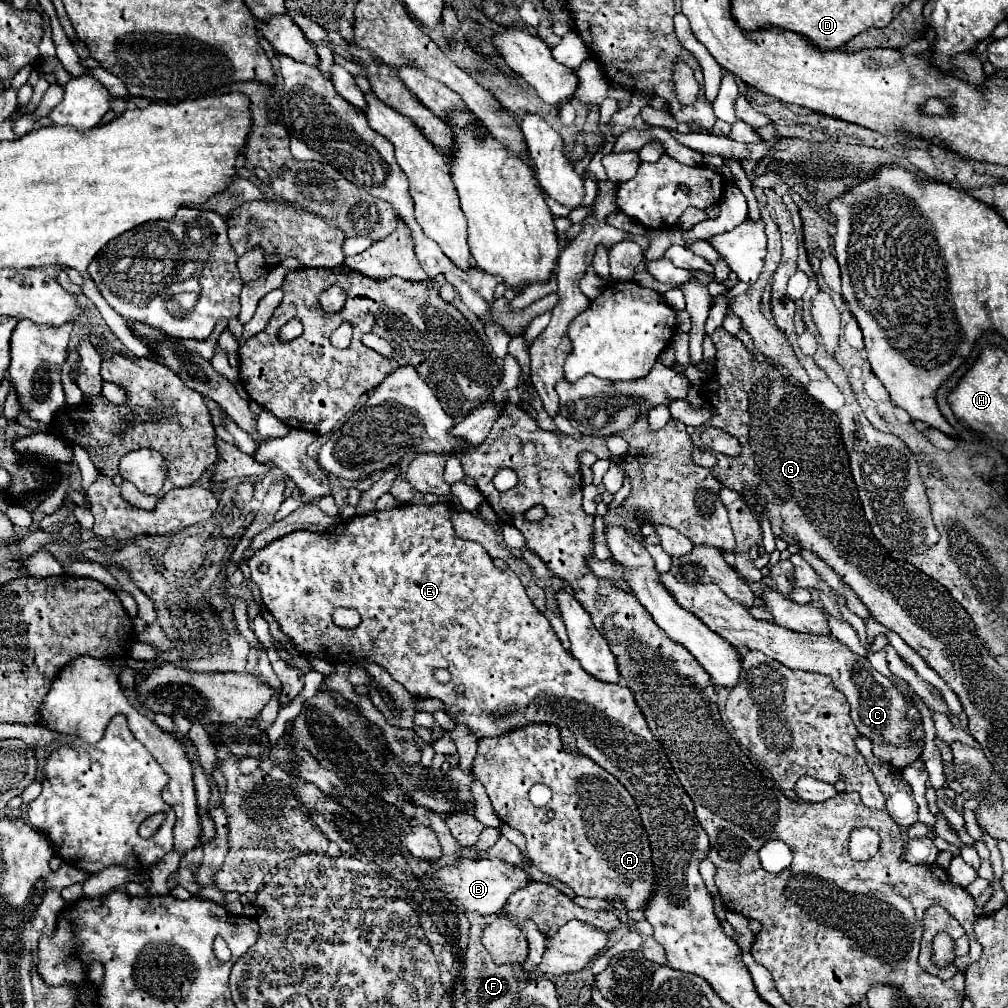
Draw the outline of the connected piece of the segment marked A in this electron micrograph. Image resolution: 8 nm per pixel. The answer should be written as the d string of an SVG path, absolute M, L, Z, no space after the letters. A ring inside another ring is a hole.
M532 724L532 726L526 726L526 728L520 728L520 730L514 730L512 734L506 734L504 738L484 738L478 742L478 754L474 758L474 774L478 776L478 780L484 784L486 788L486 794L492 802L492 808L496 810L496 814L500 816L502 822L506 822L508 826L520 830L524 836L526 836L526 844L528 844L528 856L532 858L534 866L538 866L542 872L562 880L564 884L568 884L578 896L586 896L586 898L604 898L604 900L618 900L622 902L628 910L644 910L646 904L650 902L652 898L652 890L656 888L656 874L654 874L654 866L652 866L652 850L650 850L650 842L648 842L648 834L642 826L642 820L640 820L640 814L638 814L638 808L632 800L632 796L626 792L626 788L612 776L608 774L604 768L596 766L590 758L584 758L582 754L578 754L576 758L572 758L572 754L568 754L564 750L564 746L560 746L560 728L556 726L544 726L544 724ZM536 782L542 782L546 784L548 788L552 788L552 810L554 810L554 818L548 820L546 816L546 810L548 808L536 808L532 806L532 802L528 800L528 790L536 784Z

